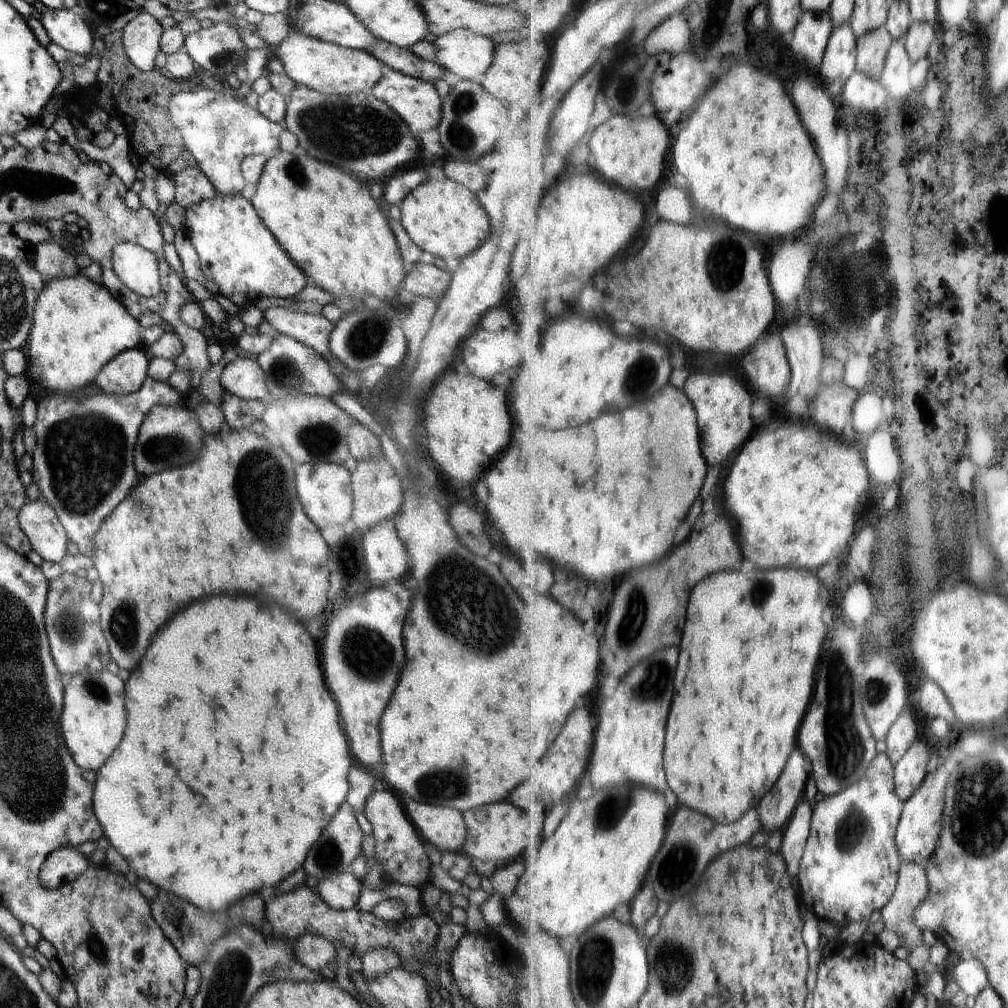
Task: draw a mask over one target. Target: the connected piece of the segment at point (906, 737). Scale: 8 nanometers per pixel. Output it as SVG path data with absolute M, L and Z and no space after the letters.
M908 706L904 714L896 720L887 736L887 753L892 762L898 764L908 754L912 745L918 740L918 722L914 708Z

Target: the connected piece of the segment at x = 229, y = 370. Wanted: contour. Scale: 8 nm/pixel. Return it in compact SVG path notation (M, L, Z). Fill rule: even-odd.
M236 358L233 362L226 364L221 376L220 384L224 391L240 400L262 400L272 398L264 371L254 360L248 358Z

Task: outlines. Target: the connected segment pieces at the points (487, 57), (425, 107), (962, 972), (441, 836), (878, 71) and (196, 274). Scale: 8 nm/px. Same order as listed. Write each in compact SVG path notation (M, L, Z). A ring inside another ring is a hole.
M456 29L438 35L433 43L436 48L435 63L463 81L482 77L492 65L494 42L474 34L472 30Z
M384 65L382 78L371 91L372 96L382 102L386 102L406 122L406 126L412 132L425 132L437 129L442 120L442 102L431 82L414 78Z
M976 957L971 960L960 960L950 970L950 974L964 993L968 996L974 996L976 999L984 990L992 987L986 964Z
M395 794L422 840L428 840L439 851L454 852L464 846L468 832L458 810L438 808L416 802L406 794Z
M886 25L858 38L857 70L881 80L894 42L892 32Z
M182 230L175 231L173 244L182 262L182 268L186 278L200 282L200 284L212 294L212 297L216 297L218 294L220 295L221 292L218 290L218 286L212 282L212 279L208 280L208 278L204 276L200 268L200 260L196 254L196 250L194 250L190 239Z

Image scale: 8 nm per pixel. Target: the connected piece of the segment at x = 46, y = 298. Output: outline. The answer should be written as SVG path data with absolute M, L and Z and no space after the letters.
M86 253L75 257L80 272L72 278L49 279L38 294L33 324L25 347L27 374L32 382L54 393L70 394L94 383L96 374L118 354L142 344L140 323L104 285L92 282L83 273L92 264Z

